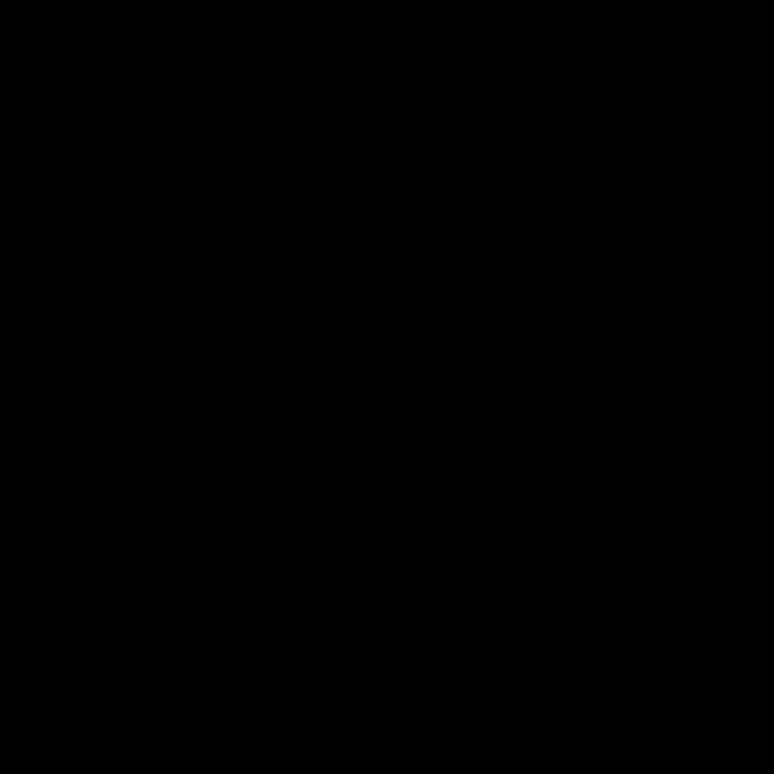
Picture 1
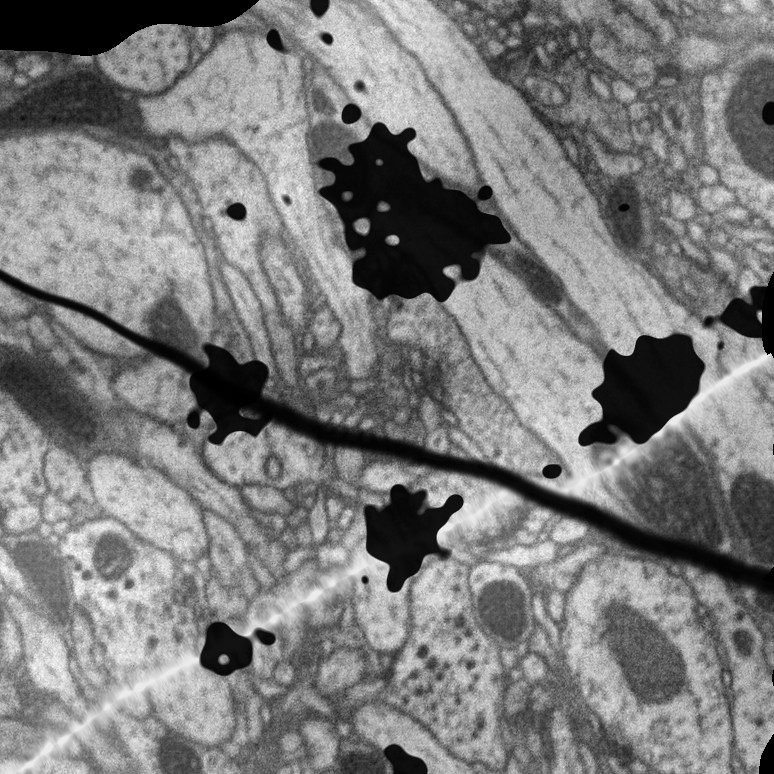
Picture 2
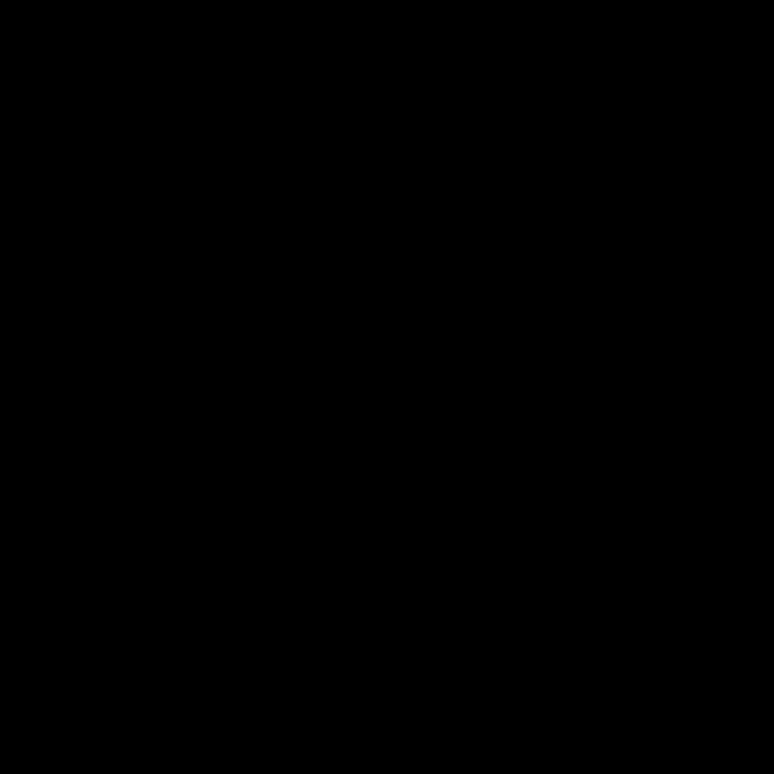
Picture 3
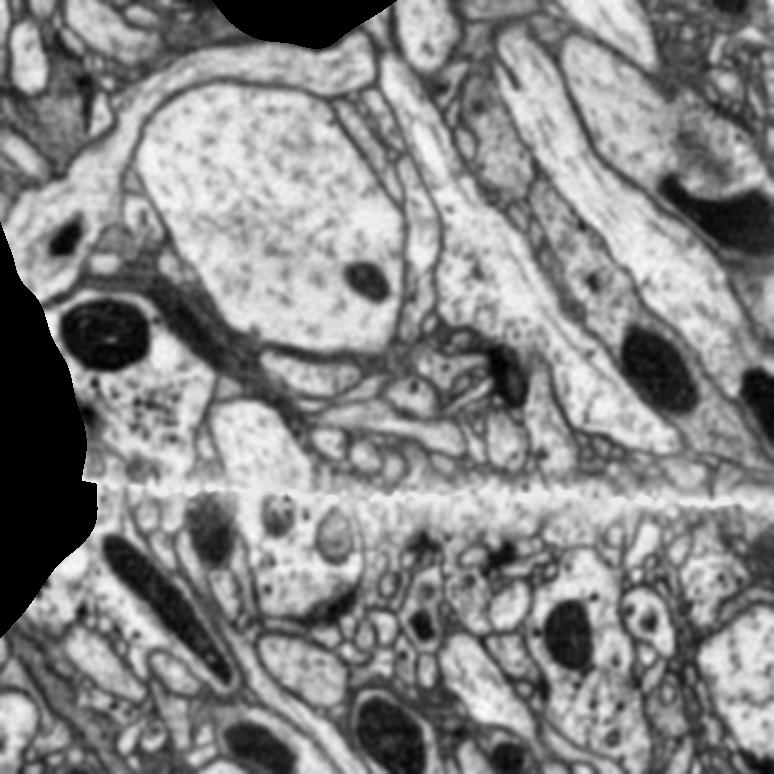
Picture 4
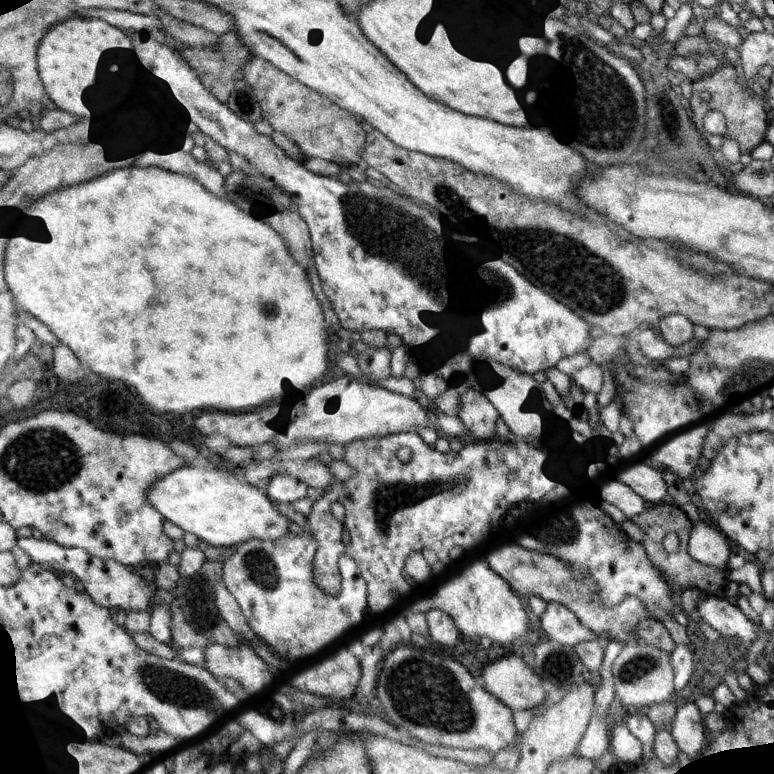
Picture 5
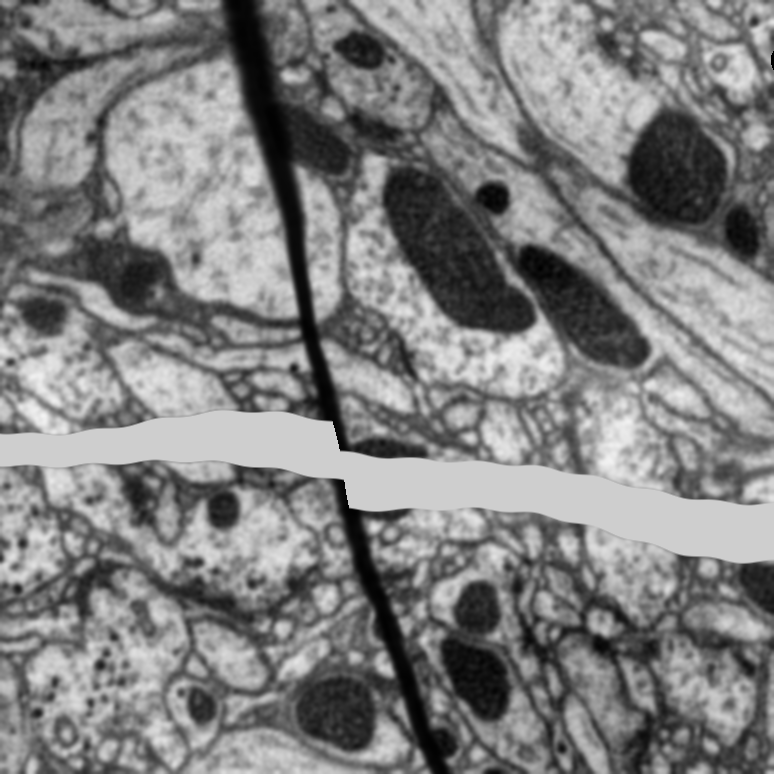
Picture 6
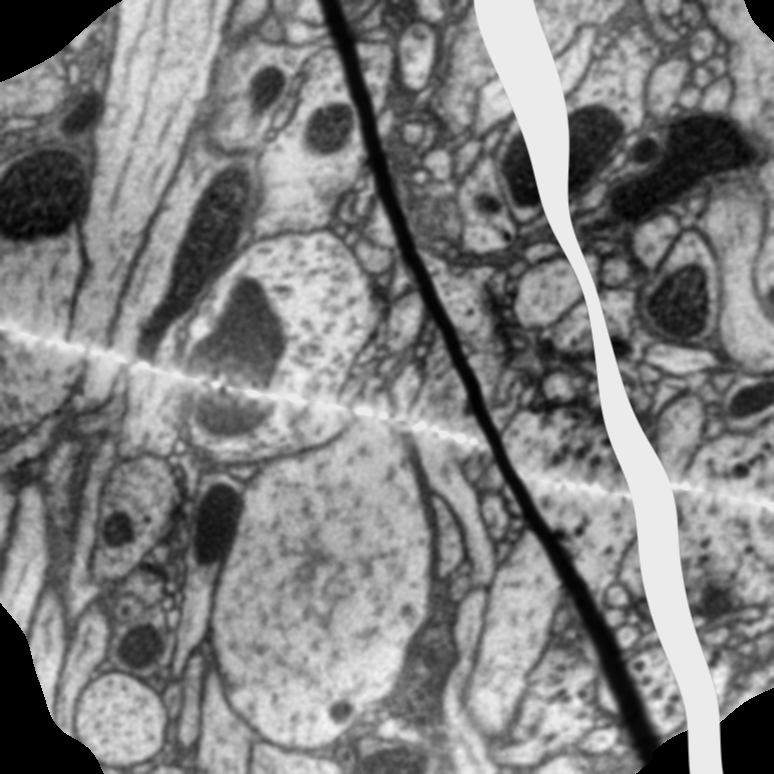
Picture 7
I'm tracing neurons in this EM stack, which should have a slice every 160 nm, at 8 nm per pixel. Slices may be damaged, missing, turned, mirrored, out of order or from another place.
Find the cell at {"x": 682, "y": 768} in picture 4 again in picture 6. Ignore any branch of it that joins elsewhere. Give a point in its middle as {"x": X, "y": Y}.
{"x": 641, "y": 686}

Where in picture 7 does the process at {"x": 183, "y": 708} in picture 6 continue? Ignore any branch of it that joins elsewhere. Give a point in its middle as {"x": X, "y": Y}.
{"x": 752, "y": 399}

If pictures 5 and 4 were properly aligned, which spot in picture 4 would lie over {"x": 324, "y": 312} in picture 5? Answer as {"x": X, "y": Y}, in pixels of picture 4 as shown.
{"x": 424, "y": 310}

